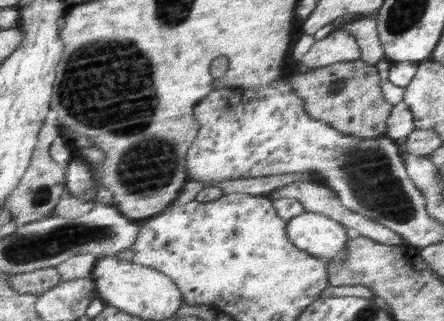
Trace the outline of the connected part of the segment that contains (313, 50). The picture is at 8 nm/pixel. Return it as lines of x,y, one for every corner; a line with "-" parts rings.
334,29
328,36
317,40
299,60
313,69
320,69
337,62
358,61
362,57
362,47
348,29

